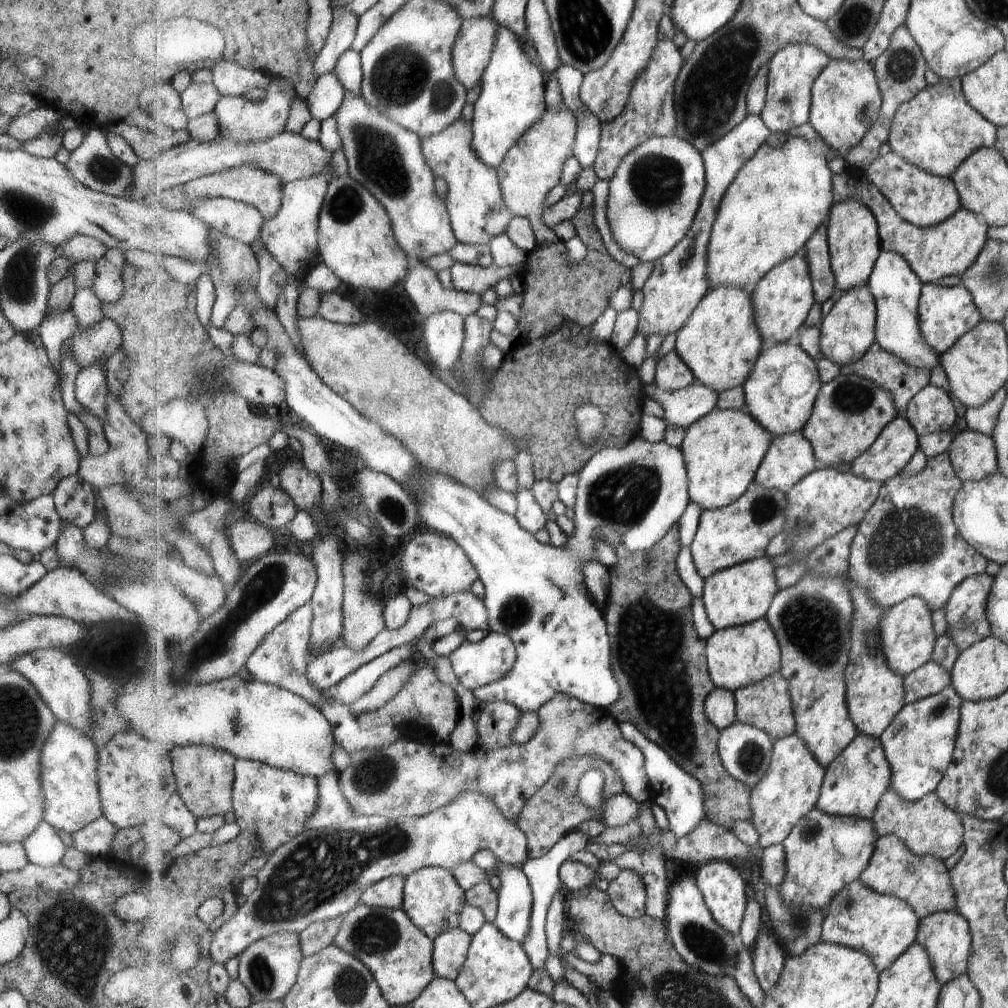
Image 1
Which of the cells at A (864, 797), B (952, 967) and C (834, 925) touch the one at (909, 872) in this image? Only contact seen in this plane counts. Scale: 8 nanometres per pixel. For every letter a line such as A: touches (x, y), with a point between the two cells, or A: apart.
A: apart
B: touches (937, 912)
C: touches (890, 895)

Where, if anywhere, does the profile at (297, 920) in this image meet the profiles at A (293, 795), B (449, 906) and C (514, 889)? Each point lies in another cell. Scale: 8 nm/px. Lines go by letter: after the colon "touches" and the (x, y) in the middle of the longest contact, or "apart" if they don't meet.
A: touches (287, 842)
B: touches (428, 867)
C: touches (507, 862)

